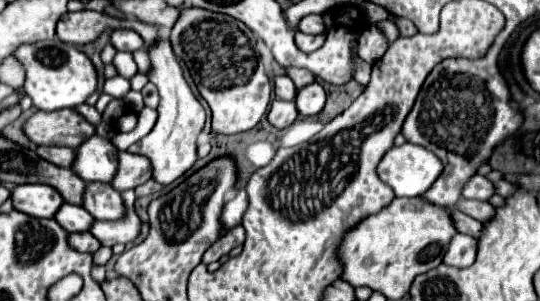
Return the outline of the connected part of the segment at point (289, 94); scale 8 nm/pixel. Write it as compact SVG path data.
M276 76L274 78L274 94L280 100L294 102L296 100L296 86L288 76Z

